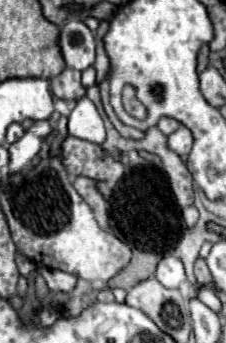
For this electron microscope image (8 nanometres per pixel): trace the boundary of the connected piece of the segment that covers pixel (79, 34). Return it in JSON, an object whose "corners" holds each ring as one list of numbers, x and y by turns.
{"corners":[[75,16,67,18,59,26,59,48,69,68,85,70,95,62,93,32]]}

